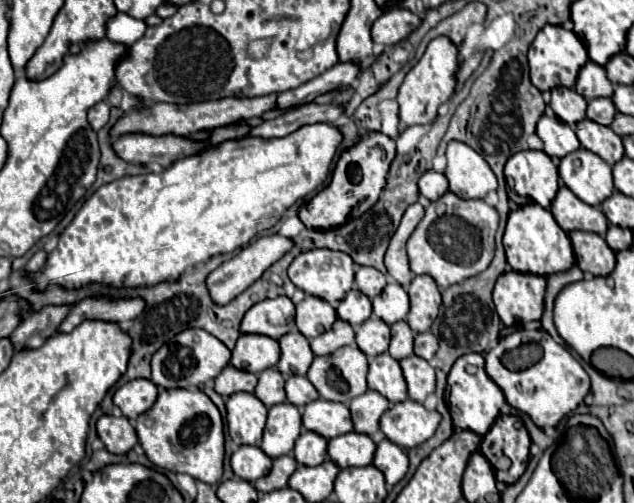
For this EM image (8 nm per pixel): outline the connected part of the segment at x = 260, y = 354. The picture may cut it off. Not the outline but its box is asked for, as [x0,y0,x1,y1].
[231,335,279,373]

